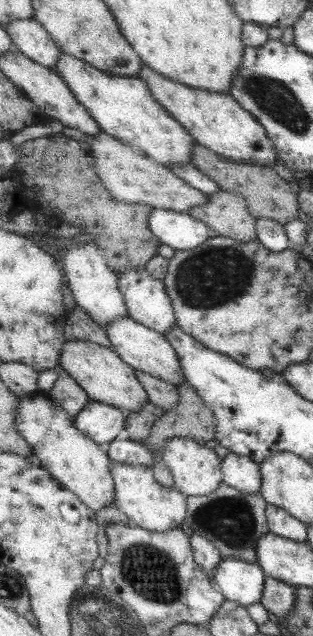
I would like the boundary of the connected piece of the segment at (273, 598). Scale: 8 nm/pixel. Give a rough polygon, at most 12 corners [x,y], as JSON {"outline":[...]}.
{"outline":[[267,577],[260,603],[276,617],[296,604],[295,587]]}

